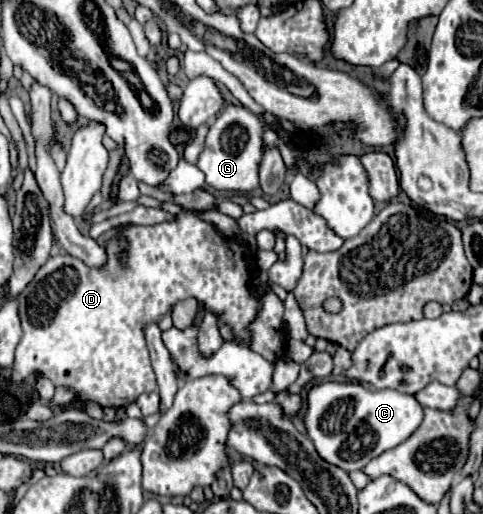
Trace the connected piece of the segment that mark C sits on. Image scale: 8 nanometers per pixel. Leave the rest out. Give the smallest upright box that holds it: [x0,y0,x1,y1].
[303,381,423,471]

